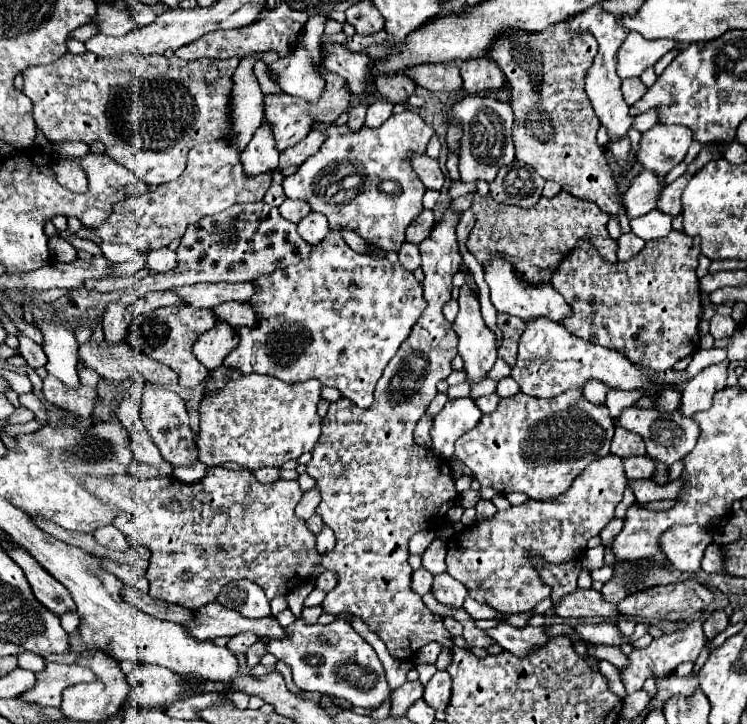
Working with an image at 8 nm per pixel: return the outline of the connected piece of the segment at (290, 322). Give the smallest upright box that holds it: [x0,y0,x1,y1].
[205,231,427,407]

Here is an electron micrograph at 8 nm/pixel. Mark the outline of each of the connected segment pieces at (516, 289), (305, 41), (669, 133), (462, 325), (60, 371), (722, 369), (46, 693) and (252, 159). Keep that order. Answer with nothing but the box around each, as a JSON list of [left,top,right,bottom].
[[483,255,571,323],[267,15,329,103],[639,124,693,179],[453,285,497,383],[37,319,77,387],[681,359,729,417],[21,663,95,708],[241,121,279,175]]

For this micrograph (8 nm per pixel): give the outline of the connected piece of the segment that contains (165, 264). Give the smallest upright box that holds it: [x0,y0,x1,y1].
[147,247,177,273]

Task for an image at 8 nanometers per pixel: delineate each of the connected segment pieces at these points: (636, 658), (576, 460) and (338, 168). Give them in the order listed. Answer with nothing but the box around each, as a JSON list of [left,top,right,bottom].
[[621,611,709,693],[455,389,615,501],[283,109,435,251]]

